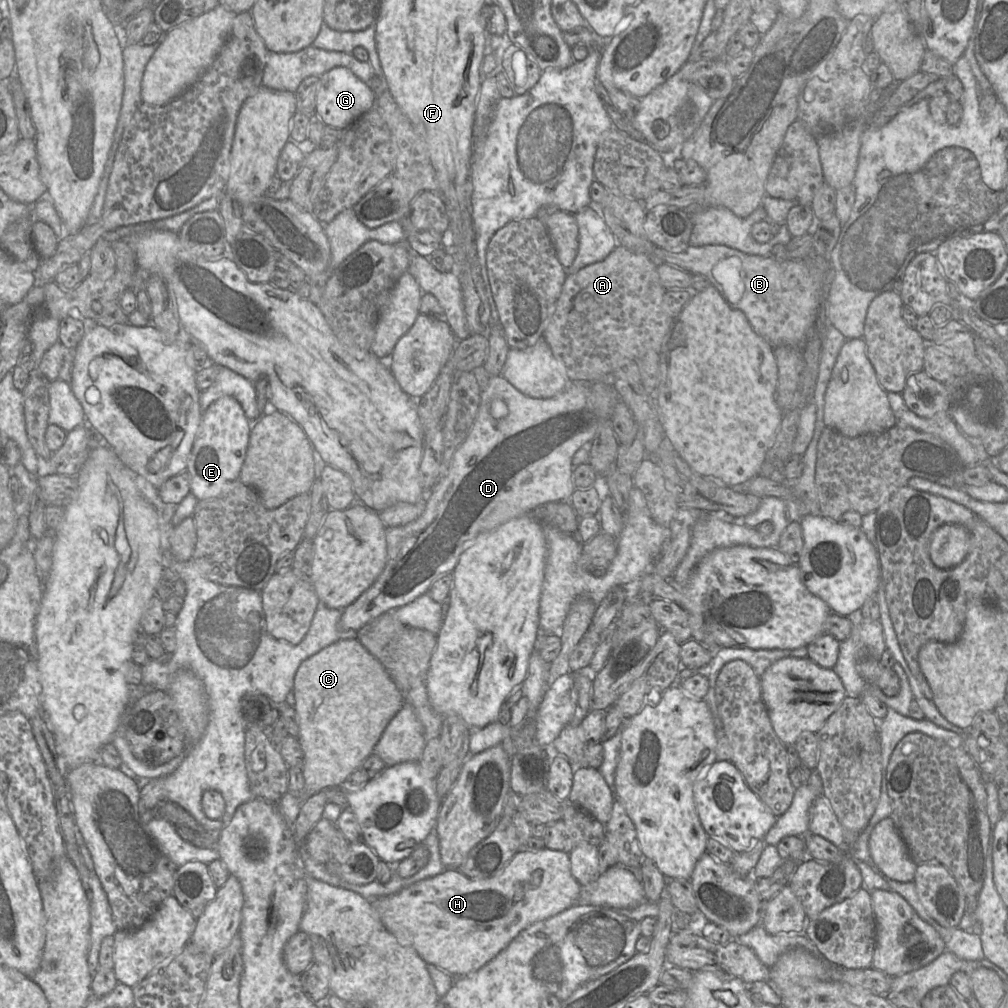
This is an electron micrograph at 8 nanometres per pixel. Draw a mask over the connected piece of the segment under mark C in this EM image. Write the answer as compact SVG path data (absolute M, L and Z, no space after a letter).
M357 638L338 640L304 660L294 678L294 710L299 724L298 741L304 753L304 788L301 796L287 791L277 803L286 823L293 828L302 804L311 796L328 788L340 788L347 777L362 768L366 758L373 753L383 731L404 703L404 695L381 665Z

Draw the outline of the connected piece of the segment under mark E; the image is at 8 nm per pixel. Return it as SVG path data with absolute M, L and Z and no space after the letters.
M231 396L218 398L202 413L186 469L191 477L190 492L198 500L217 497L239 480L252 423L239 402Z

